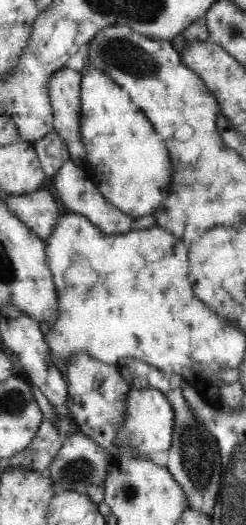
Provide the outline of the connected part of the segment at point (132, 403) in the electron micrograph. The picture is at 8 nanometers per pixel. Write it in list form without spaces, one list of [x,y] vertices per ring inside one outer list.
[[[134,385],[128,392],[125,403],[125,420],[115,435],[115,444],[123,449],[135,449],[142,453],[156,453],[156,451],[168,451],[172,445],[174,425],[174,410],[168,398],[154,388],[141,388]]]

